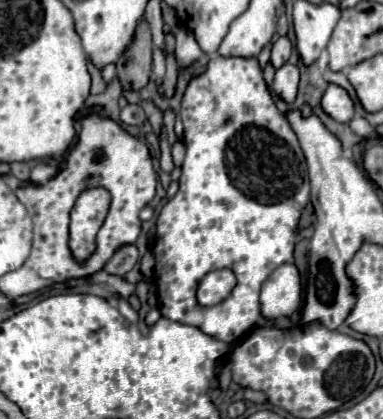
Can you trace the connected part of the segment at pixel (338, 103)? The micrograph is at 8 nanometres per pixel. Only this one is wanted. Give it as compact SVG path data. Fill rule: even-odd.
M330 85L322 97L322 109L336 121L348 123L354 117L354 101L346 93L346 89L338 85Z

